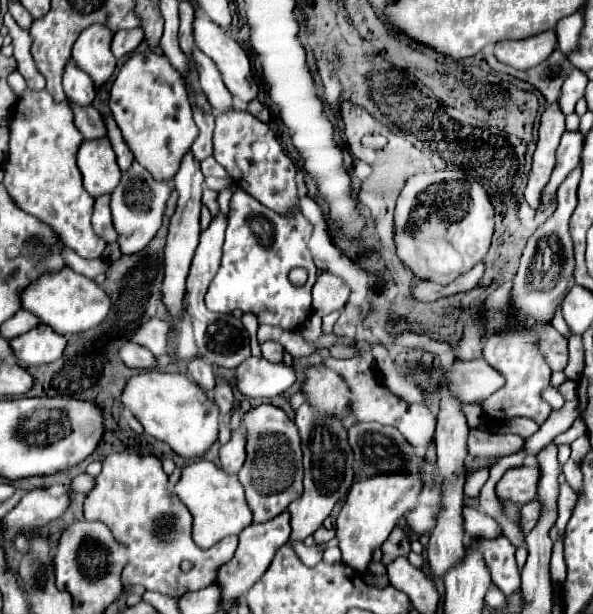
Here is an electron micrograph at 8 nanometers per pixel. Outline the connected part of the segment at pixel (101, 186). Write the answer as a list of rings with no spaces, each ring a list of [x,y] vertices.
[[[107,138],[85,140],[79,148],[77,162],[83,174],[83,186],[93,198],[111,194],[119,184],[121,170]]]

